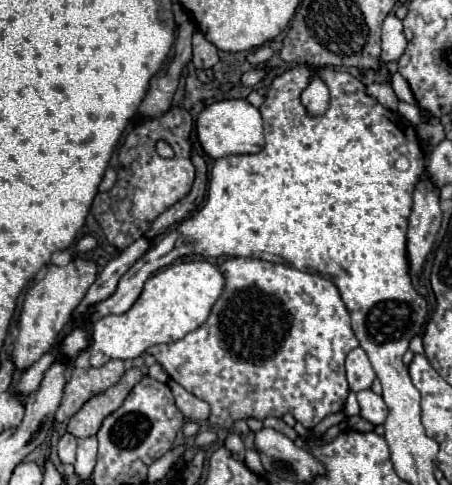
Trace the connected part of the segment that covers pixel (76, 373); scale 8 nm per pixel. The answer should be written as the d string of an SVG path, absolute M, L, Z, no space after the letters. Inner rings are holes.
M110 360L100 368L72 368L66 388L64 388L64 398L62 404L56 412L56 420L64 422L70 416L74 416L92 396L108 390L114 386L124 374L124 362L122 360Z

